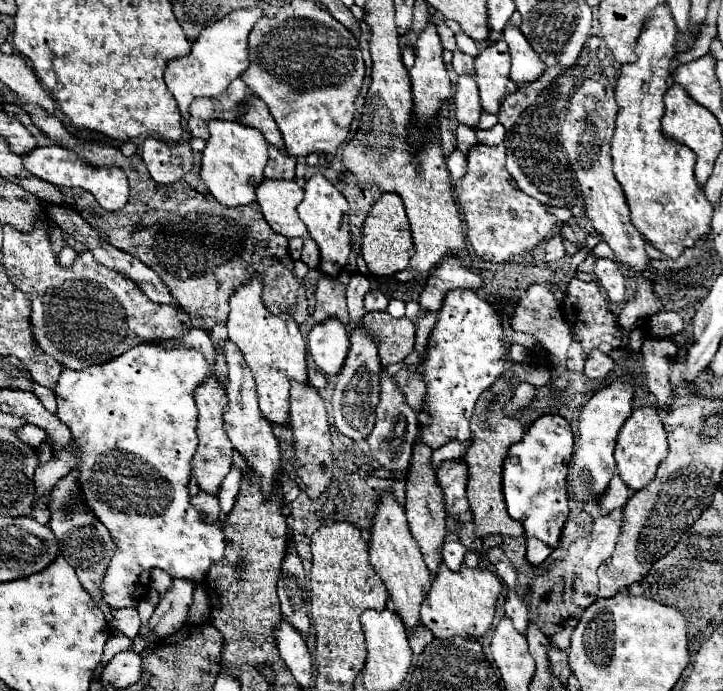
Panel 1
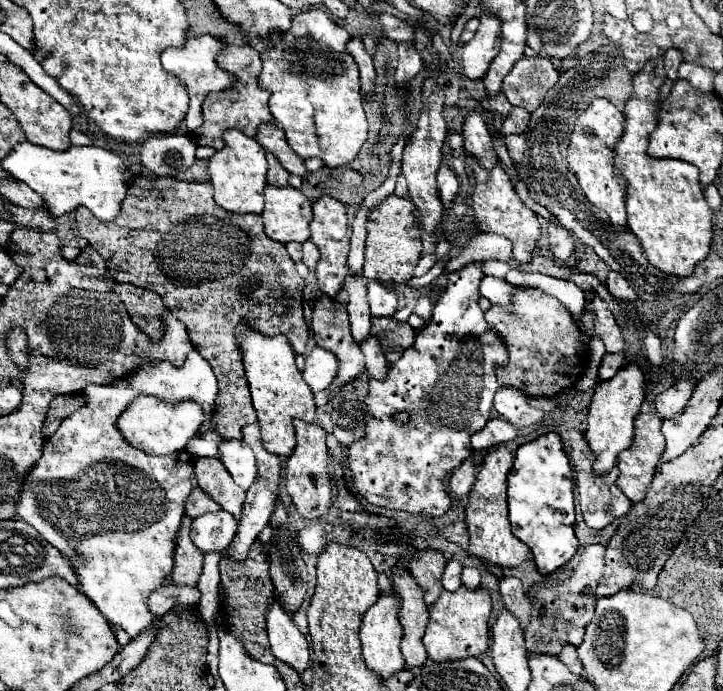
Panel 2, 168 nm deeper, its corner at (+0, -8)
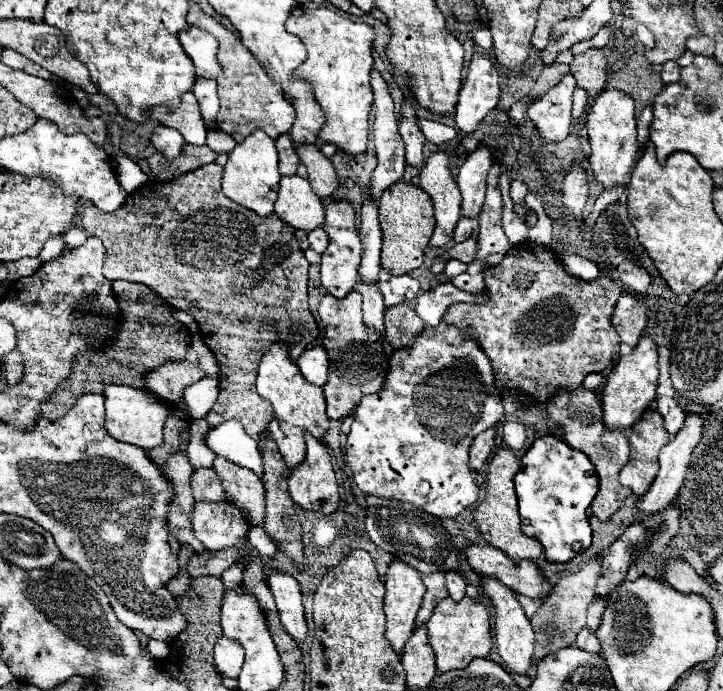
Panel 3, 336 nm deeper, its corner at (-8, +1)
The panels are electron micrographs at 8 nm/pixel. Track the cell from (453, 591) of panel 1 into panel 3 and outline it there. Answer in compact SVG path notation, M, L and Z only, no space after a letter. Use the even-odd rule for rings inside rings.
M449 597L443 599L435 607L435 611L425 627L427 627L429 645L435 651L439 673L445 673L451 669L465 669L475 657L487 657L493 647L489 611L477 599L463 597L459 603L455 603Z

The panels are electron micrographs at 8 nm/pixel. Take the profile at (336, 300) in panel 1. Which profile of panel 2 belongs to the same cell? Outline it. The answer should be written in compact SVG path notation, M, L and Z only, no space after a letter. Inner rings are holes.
M323 294L315 302L315 310L313 310L313 318L311 318L311 328L313 328L313 334L315 334L317 346L335 352L337 358L339 358L339 372L337 372L337 378L335 378L331 390L337 390L339 386L343 386L345 382L349 382L351 378L355 378L357 374L361 374L361 370L365 368L365 356L363 356L361 348L355 344L355 340L351 336L349 316L347 316L345 304L341 304L341 302L337 302L337 300L333 300L333 298L329 298L329 296Z

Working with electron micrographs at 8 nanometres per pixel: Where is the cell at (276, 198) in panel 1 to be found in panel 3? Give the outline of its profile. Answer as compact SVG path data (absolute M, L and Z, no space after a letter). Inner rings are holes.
M299 175L281 177L279 197L275 201L275 213L293 229L313 231L323 225L325 205L313 193L307 179Z

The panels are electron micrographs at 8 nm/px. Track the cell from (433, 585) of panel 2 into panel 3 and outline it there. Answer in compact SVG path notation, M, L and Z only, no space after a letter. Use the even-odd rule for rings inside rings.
M431 573L431 575L423 575L423 583L427 587L427 593L425 593L425 599L423 599L423 605L417 613L417 619L415 619L415 627L419 625L425 625L435 609L435 605L447 597L447 589L445 589L445 573Z

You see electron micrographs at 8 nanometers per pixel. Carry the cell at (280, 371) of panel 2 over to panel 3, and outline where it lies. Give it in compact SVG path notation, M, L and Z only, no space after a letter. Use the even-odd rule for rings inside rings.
M273 343L273 347L263 355L257 373L257 393L273 405L273 421L269 423L269 433L275 439L279 453L285 463L293 469L305 459L305 439L303 433L309 431L313 437L323 439L329 429L329 417L325 415L325 395L323 389L311 385L301 375L295 361L289 359L287 347L283 343Z

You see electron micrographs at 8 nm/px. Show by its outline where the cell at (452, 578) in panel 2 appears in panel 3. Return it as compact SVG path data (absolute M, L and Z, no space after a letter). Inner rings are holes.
M449 571L445 575L445 585L447 585L447 591L449 591L449 597L453 601L461 601L465 597L465 579L453 571Z

